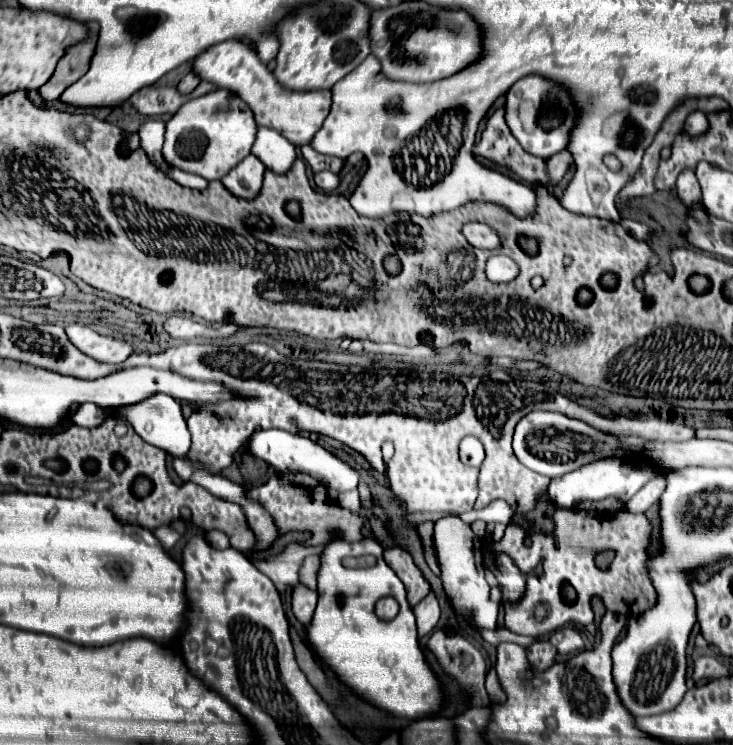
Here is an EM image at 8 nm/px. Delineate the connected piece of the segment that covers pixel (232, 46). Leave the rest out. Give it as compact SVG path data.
M226 40L202 52L194 60L194 72L202 80L210 80L220 88L240 94L240 98L252 108L258 124L278 130L298 148L312 142L312 136L322 128L322 122L326 120L332 106L330 90L286 90L258 60L256 52L238 40Z

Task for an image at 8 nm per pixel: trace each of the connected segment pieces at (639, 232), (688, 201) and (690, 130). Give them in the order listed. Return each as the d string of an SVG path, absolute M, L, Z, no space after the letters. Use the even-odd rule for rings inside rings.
M622 220L620 222L634 238L638 238L638 240L648 240L648 236L650 236L650 228L646 226L646 224L642 224L642 222L634 222L634 220Z
M684 170L680 176L678 176L678 182L676 182L676 188L678 188L678 196L680 200L686 204L686 206L694 206L702 200L702 192L700 192L700 184L694 176L692 170Z
M696 110L692 114L688 114L688 118L684 120L684 128L682 132L688 136L702 136L708 130L708 118L704 112Z

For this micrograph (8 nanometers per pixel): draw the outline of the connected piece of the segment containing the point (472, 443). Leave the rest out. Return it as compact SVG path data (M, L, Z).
M464 436L460 442L460 460L466 466L480 466L484 460L482 442L476 436Z

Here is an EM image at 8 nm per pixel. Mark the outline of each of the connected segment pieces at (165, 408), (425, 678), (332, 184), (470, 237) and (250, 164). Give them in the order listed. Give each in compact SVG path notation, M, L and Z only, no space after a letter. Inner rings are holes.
M156 394L156 396L148 398L148 400L144 400L144 402L136 404L136 406L124 408L124 420L128 420L132 424L132 428L136 430L136 434L144 442L148 442L148 444L164 450L172 458L186 458L188 456L190 432L186 428L184 416L182 416L182 406L176 400L172 400L170 396Z
M368 521L364 523L362 534L371 538L362 538L358 542L336 540L323 550L317 576L318 606L308 628L308 638L322 660L362 698L396 716L420 720L438 712L442 704L440 684L424 658L423 649L418 646L416 619L412 608L408 608L404 584L384 562L384 548L376 542L378 539ZM364 554L378 556L376 566L344 568L341 564L345 557ZM382 596L394 596L400 604L398 616L390 622L378 620L374 612L374 606Z
M318 172L318 174L314 174L314 182L316 182L316 186L318 188L322 188L322 190L326 190L326 192L332 192L332 190L336 190L338 188L338 176L336 174L332 174L332 172Z
M466 224L462 228L462 234L476 248L494 249L500 244L498 232L494 232L486 224Z
M246 156L236 168L232 168L224 178L222 184L226 190L236 198L252 200L260 194L262 180L264 180L264 164L256 156Z

